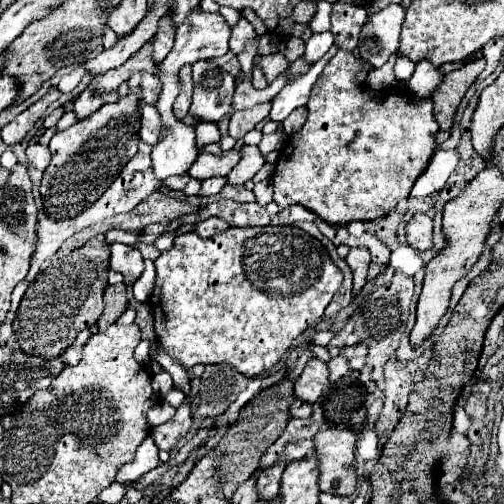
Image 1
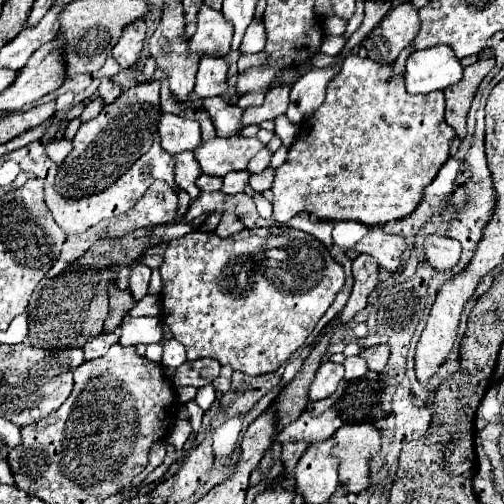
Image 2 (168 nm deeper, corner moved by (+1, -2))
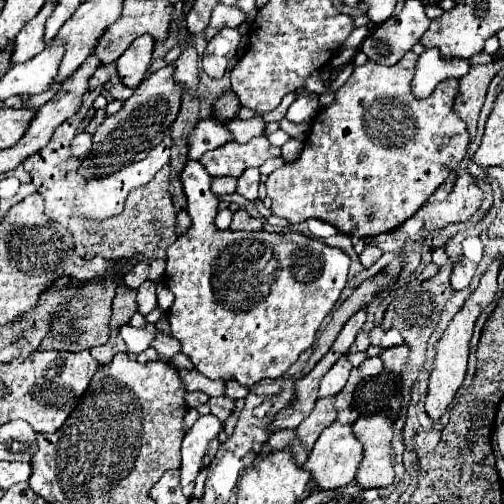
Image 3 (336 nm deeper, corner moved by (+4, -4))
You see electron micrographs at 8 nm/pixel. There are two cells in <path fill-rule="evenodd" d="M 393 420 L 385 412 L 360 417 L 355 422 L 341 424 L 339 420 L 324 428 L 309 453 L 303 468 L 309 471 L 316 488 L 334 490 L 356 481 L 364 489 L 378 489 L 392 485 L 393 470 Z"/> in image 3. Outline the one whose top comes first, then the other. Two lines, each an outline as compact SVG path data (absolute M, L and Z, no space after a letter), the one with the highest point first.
M385 412L363 416L352 423L355 437L363 444L364 450L356 475L361 488L384 488L394 482L393 423Z
M336 419L331 425L323 429L309 453L307 462L302 466L311 474L311 479L316 484L316 488L334 490L356 481L357 469L363 461L363 455L363 444L355 437L353 424L351 422L341 424Z

